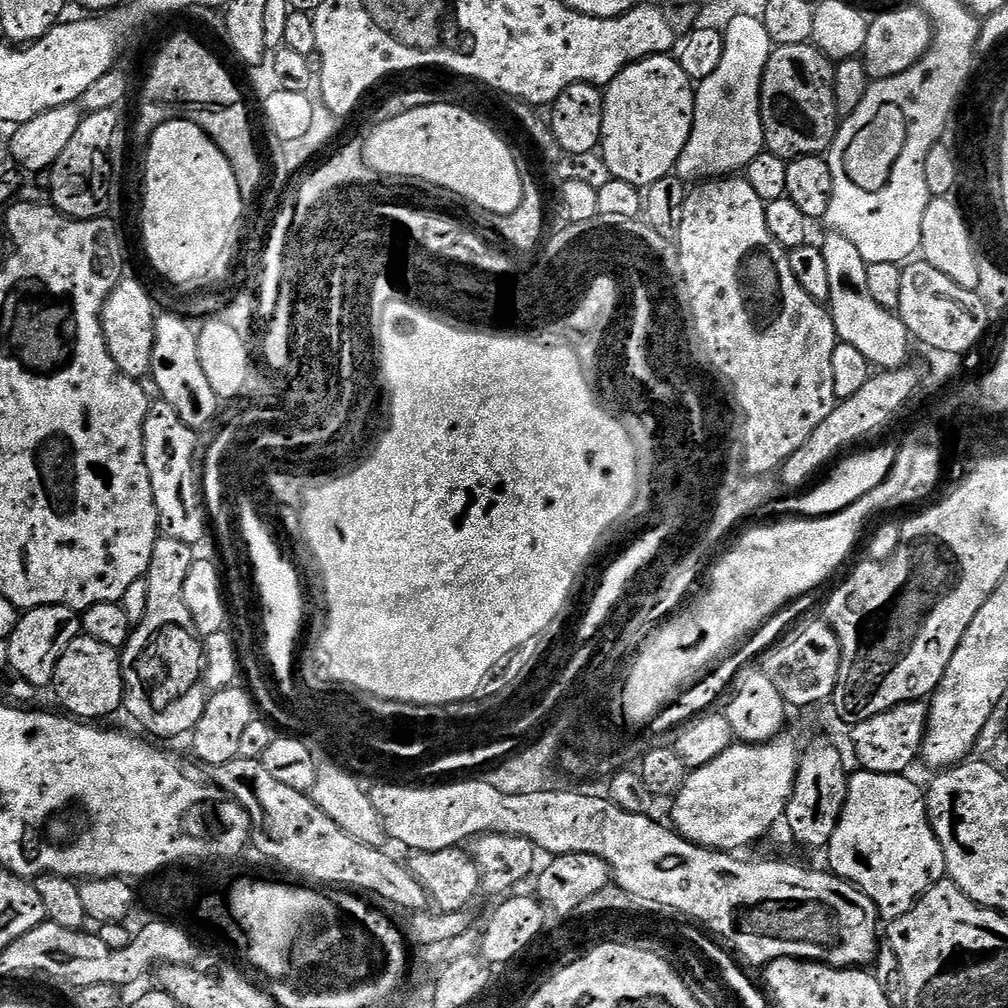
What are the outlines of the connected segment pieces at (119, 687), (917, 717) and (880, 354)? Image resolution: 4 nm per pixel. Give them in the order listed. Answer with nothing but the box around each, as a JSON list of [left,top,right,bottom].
[[51,634,124,722],[852,700,928,774],[819,231,910,370]]

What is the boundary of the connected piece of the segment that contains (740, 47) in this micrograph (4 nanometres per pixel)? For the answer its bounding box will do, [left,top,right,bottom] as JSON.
[675,16,774,182]

